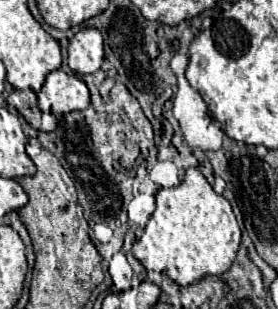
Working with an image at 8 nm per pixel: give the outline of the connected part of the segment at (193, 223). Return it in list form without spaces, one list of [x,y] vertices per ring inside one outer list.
[[[188,169],[186,177],[178,187],[172,189],[160,189],[156,193],[156,211],[152,213],[148,225],[144,227],[142,237],[134,243],[132,253],[134,257],[148,269],[166,273],[170,279],[174,279],[180,287],[192,285],[208,275],[222,275],[230,269],[232,261],[236,259],[240,247],[242,231],[236,223],[236,217],[232,213],[232,207],[224,195],[218,195],[206,177],[198,169]]]

